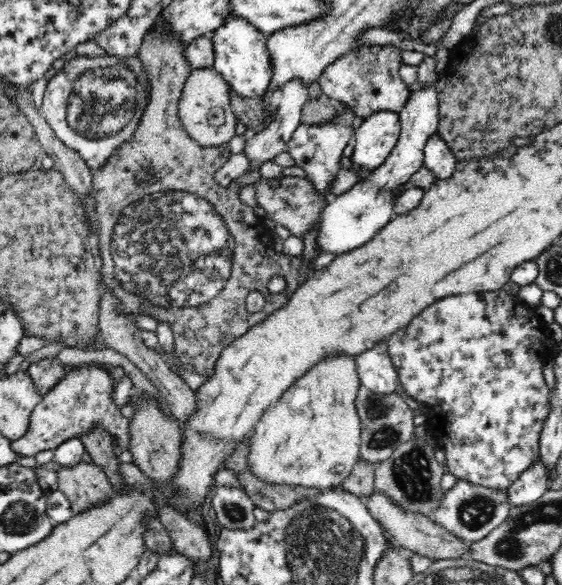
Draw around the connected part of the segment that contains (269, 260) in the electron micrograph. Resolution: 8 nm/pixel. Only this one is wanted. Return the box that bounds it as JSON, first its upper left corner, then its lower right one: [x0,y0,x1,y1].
[92,16,311,376]

